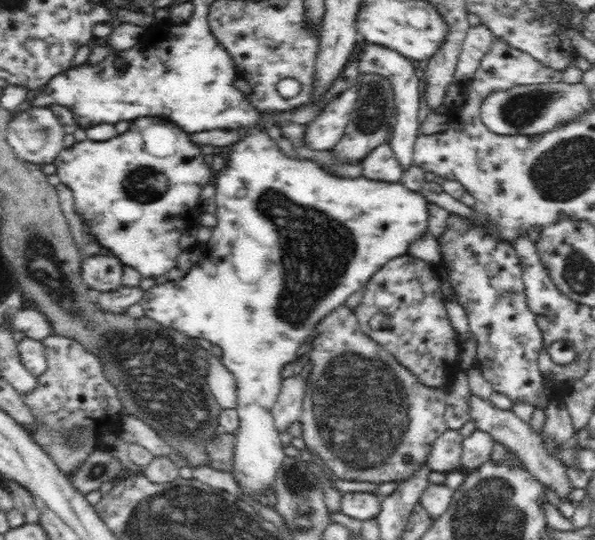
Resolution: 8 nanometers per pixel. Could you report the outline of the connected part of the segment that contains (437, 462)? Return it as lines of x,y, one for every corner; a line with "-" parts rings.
452,429
437,437
427,455
427,466
431,471
448,473
460,469
464,438

